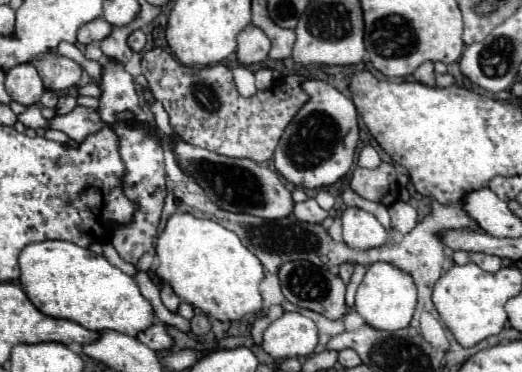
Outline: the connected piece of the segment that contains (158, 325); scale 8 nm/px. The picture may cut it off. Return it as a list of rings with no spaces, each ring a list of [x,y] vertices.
[[[154,322],[148,330],[144,330],[142,334],[138,334],[138,340],[140,340],[142,344],[150,346],[150,348],[156,350],[156,352],[174,348],[174,340],[170,338],[164,322]]]

